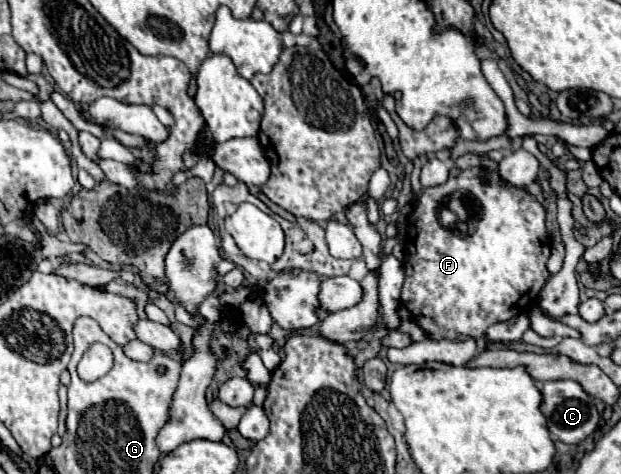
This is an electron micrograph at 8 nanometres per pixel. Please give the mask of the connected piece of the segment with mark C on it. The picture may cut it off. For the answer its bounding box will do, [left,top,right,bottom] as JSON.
[541,380,599,444]

